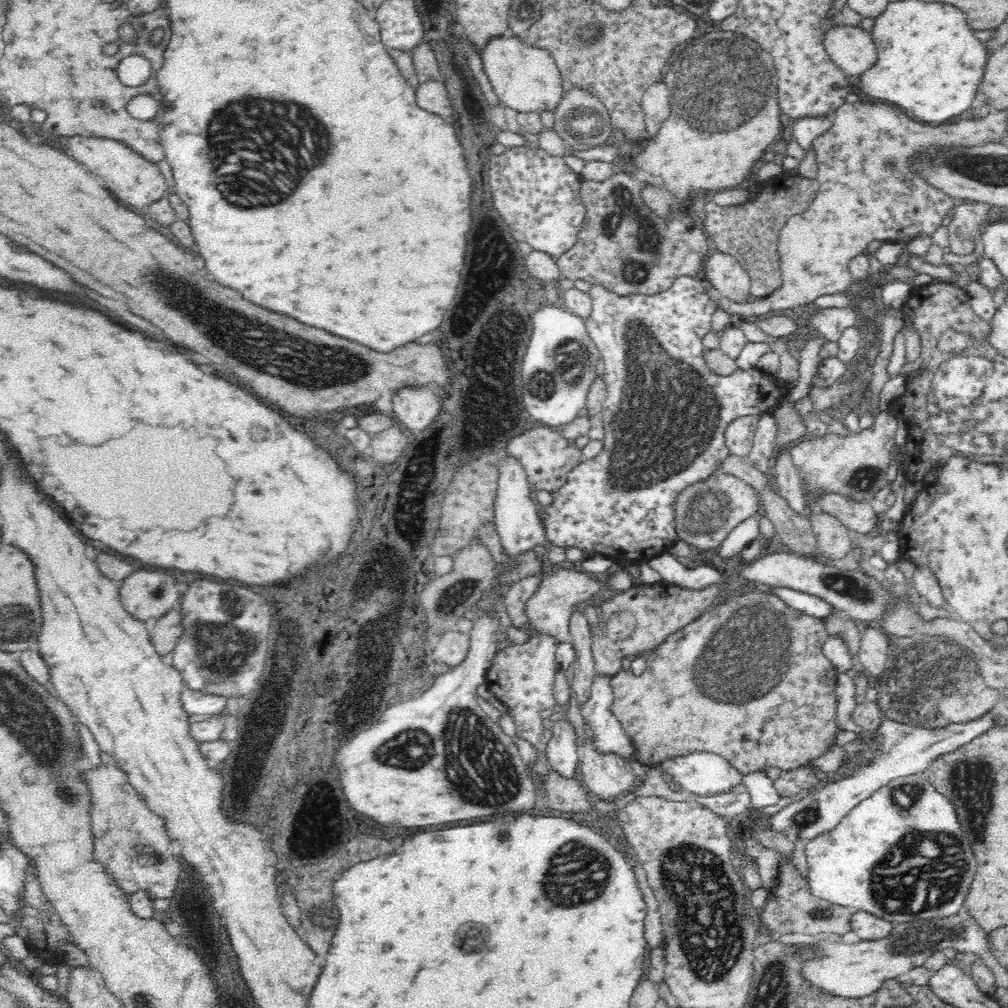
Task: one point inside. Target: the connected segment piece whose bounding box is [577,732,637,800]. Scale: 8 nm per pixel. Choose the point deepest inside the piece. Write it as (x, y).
(607, 777)

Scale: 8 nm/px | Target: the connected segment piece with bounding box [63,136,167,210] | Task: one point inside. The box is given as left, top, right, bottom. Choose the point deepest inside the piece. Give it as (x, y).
(132, 177)

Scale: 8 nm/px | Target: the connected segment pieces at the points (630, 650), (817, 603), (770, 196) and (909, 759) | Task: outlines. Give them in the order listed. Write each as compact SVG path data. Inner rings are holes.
M664 580L654 585L634 584L632 588L617 592L610 599L610 605L602 606L604 636L592 644L595 673L598 676L610 676L619 671L628 660L644 655L660 646L673 632L680 630L689 622L697 619L704 611L709 610L718 596L718 588L710 586L702 591L676 587ZM629 612L635 618L636 628L623 639L612 639L605 632L605 624L612 613Z
M765 586L763 591L780 599L788 608L797 610L800 614L825 620L834 615L834 607L818 596L800 592L792 588Z
M783 170L776 178L755 185L758 186L758 192L743 203L719 206L714 201L708 202L705 204L706 216L699 222L703 230L710 234L716 249L734 255L740 267L748 273L749 294L763 297L782 286L782 273L776 250L778 232L790 217L809 207L812 198L819 192L819 182Z
M990 711L968 722L927 729L885 718L877 728L877 732L882 736L880 755L876 756L869 766L856 769L846 778L819 786L818 790L797 802L786 805L777 814L763 818L763 823L768 830L784 835L790 842L794 842L794 840L807 842L818 835L822 836L822 834L834 830L842 817L846 816L855 804L869 797L877 788L884 786L893 778L924 772L938 756L956 750L960 745L988 732L1002 720L1003 717L1000 714Z

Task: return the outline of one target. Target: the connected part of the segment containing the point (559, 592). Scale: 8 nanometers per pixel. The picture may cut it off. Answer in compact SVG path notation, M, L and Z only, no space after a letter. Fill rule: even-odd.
M552 569L551 572L541 576L538 590L532 593L525 602L523 614L525 614L525 625L506 625L501 628L501 634L506 634L506 642L510 644L526 644L532 634L545 634L553 636L558 643L569 641L569 618L576 608L576 605L582 600L588 600L596 595L603 584L596 582L594 578L588 575L582 575L572 569Z

